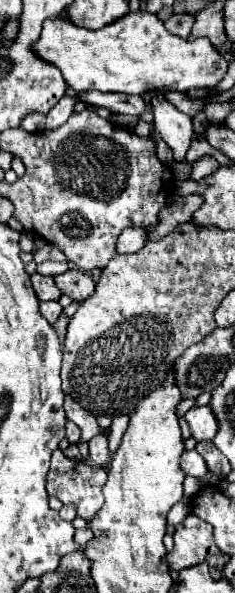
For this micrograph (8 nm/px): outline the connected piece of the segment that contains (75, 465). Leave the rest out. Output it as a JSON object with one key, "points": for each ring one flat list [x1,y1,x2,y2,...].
{"points":[[56,449,52,453,52,467,48,471,48,483,46,483,46,491,48,495,58,497,62,503,74,503,78,507,78,517,92,521,92,517,96,515,96,511,102,507,104,497,102,497,102,487,106,483,108,475,102,467,90,467,82,461,76,459,68,459,60,449]]}

